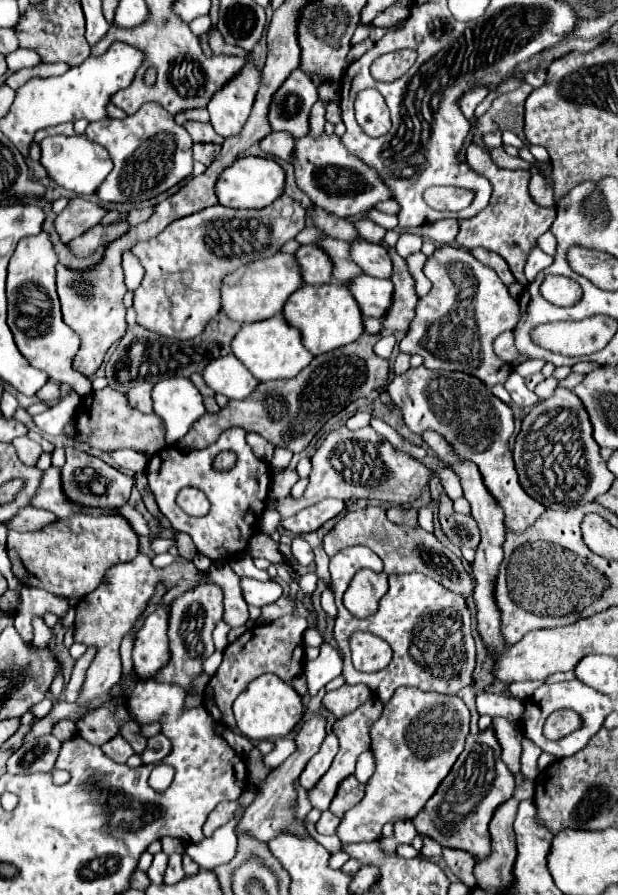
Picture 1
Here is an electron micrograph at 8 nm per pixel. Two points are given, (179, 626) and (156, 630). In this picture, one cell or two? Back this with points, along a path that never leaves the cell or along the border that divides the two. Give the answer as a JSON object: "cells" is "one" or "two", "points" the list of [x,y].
{"cells":"two","points":[[152,677],[164,666],[167,666],[170,661],[171,652],[167,631],[171,604]]}

